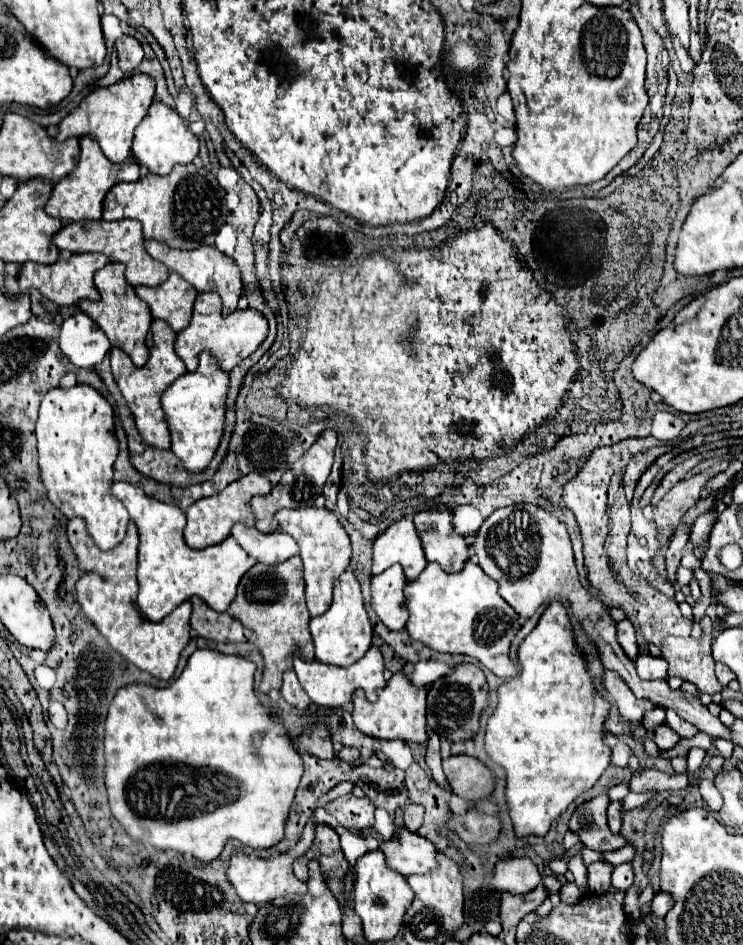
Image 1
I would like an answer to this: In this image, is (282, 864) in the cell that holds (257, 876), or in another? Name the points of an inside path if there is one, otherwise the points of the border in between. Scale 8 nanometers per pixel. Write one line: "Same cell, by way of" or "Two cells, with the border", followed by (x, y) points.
Same cell, by way of (261, 879)

